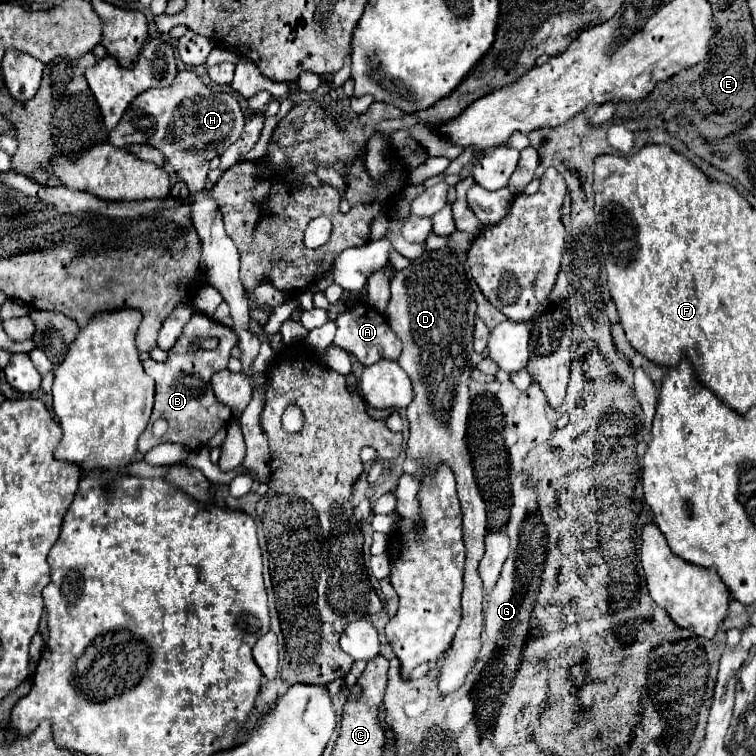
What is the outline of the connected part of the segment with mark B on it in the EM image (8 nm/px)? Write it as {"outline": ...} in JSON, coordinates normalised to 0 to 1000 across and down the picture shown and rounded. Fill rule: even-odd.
{"outline":[[[254,417],[251,430],[246,430],[246,440],[241,440],[238,451],[225,464],[222,478],[217,480],[204,480],[201,475],[193,478],[193,491],[206,504],[206,530],[204,530],[204,546],[198,557],[217,554],[222,560],[222,570],[209,581],[201,575],[196,565],[183,581],[183,597],[188,602],[204,589],[212,589],[220,583],[238,586],[241,591],[249,591],[249,594],[262,594],[272,589],[283,578],[283,573],[299,562],[299,557],[304,557],[307,544],[304,538],[294,536],[286,528],[278,512],[278,499],[299,488],[304,475],[304,462],[310,456],[312,456],[312,440],[304,433],[296,433],[288,425],[270,417]],[[265,446],[288,446],[291,454],[286,462],[267,462],[259,454]]]}

